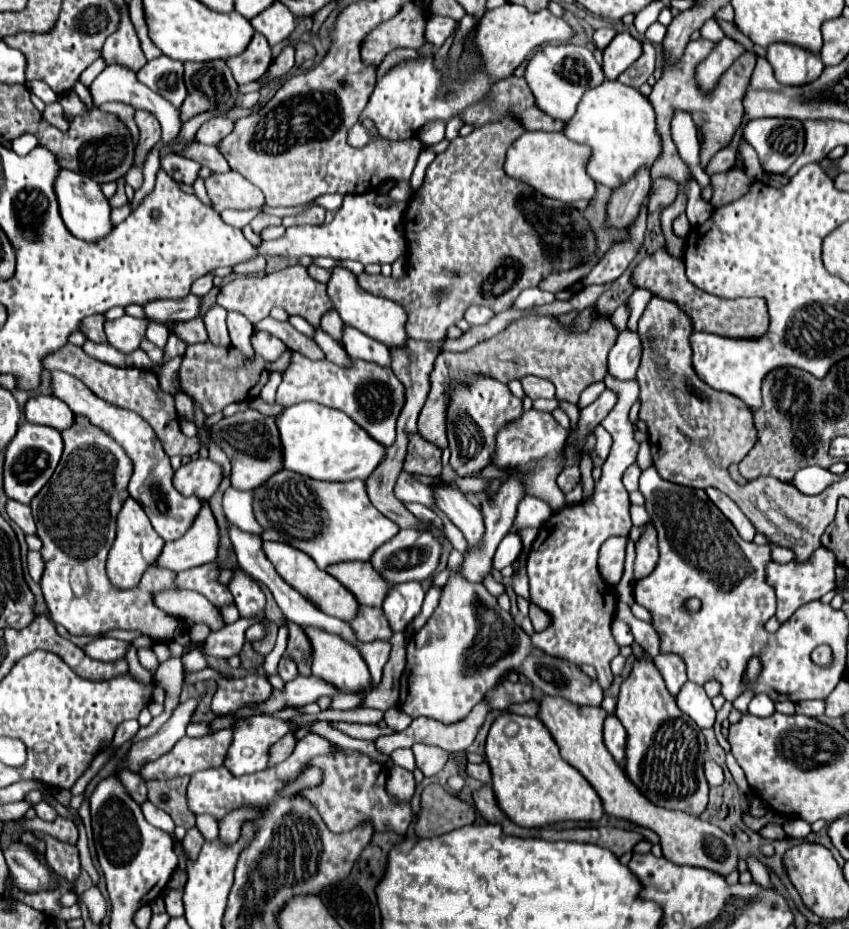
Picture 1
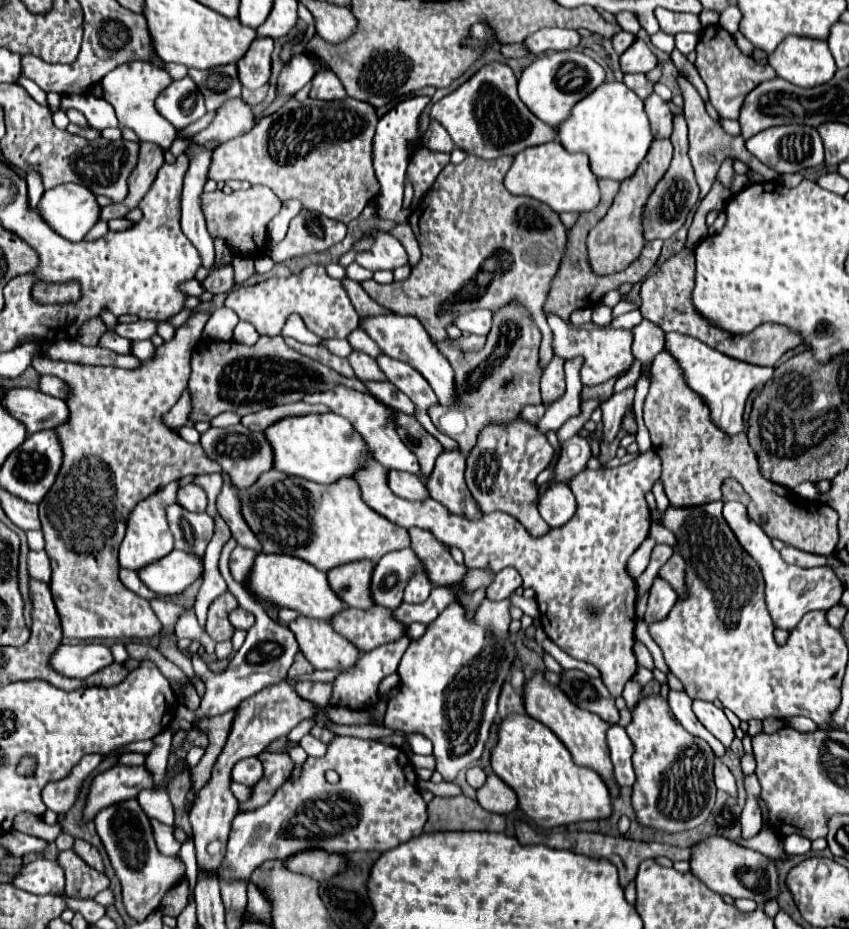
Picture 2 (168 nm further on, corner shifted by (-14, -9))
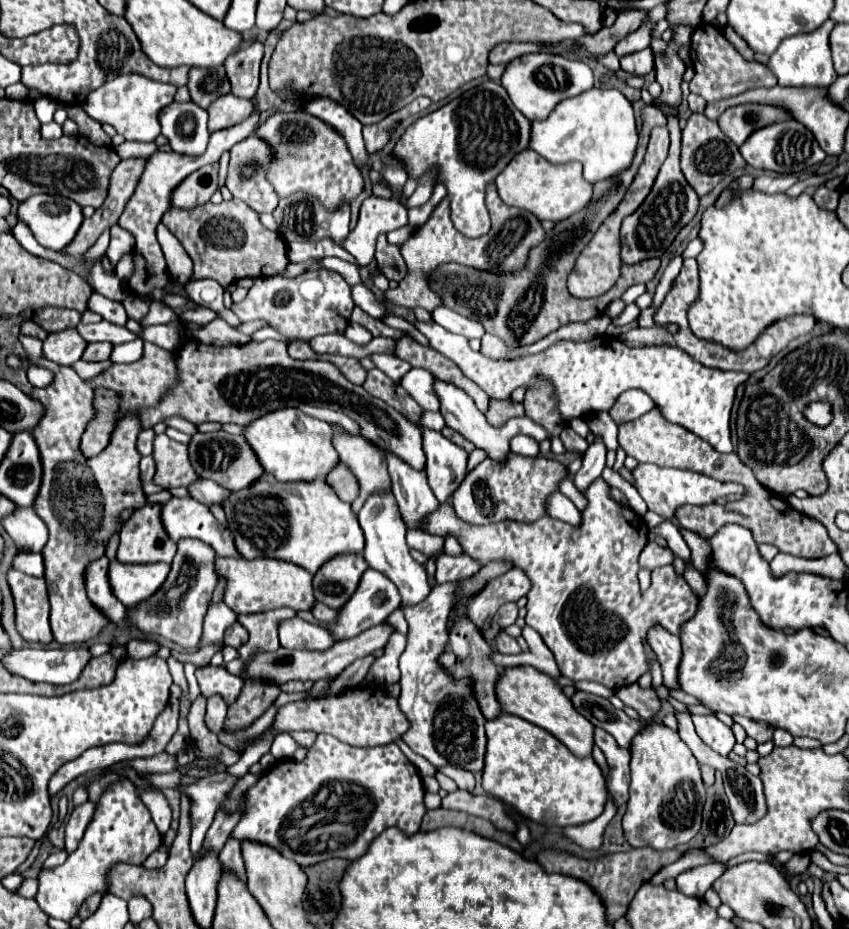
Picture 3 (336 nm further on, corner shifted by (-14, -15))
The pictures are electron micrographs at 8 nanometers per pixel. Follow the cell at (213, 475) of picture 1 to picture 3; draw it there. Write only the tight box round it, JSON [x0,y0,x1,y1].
[161,496,241,558]

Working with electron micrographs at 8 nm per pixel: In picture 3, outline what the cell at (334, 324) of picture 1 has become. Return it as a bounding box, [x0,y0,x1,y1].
[363,368,421,422]

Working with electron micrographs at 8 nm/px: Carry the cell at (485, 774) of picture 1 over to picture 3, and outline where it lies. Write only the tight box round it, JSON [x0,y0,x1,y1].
[439,766,475,792]

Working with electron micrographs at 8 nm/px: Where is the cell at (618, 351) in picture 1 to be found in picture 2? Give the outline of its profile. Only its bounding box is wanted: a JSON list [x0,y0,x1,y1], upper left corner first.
[601,386,635,444]

